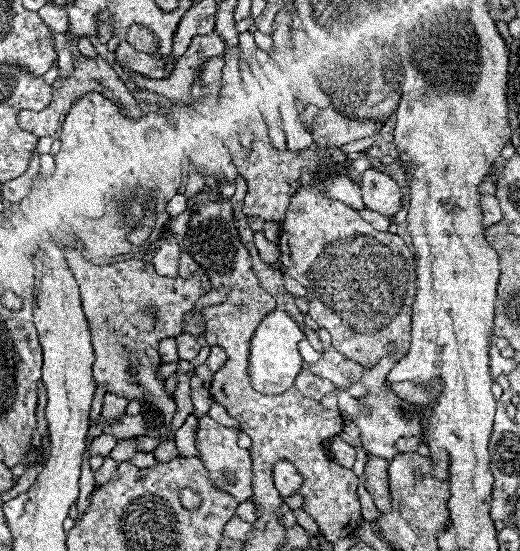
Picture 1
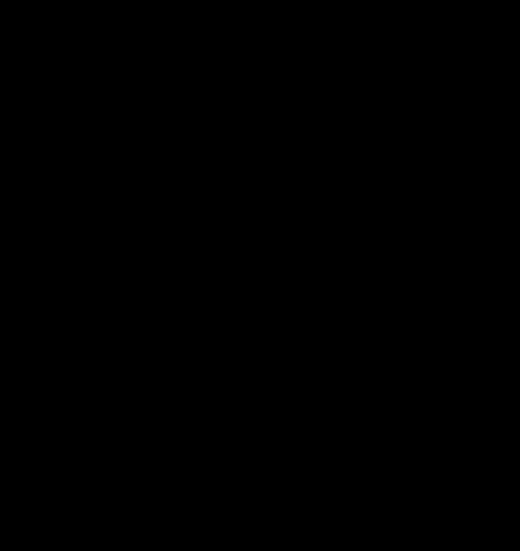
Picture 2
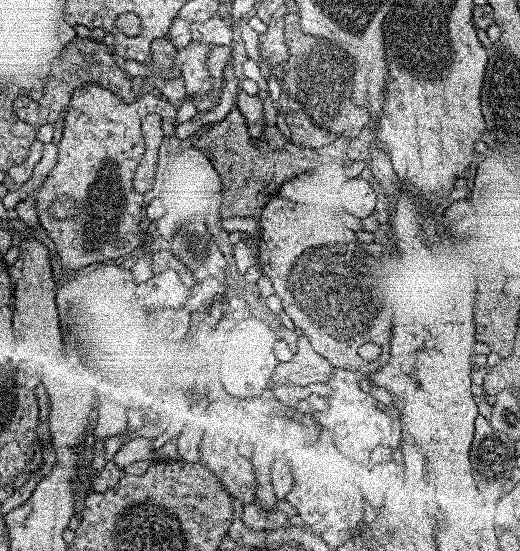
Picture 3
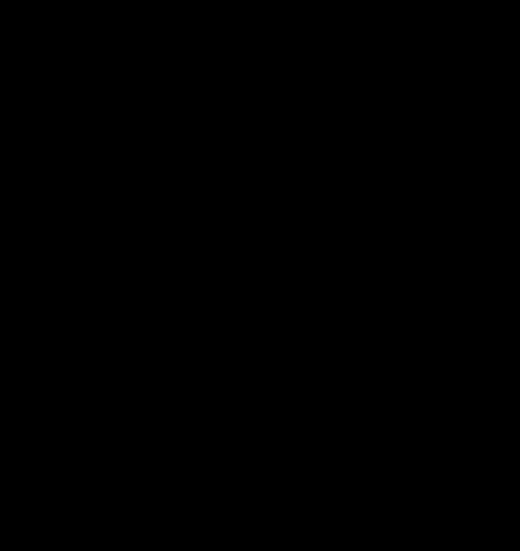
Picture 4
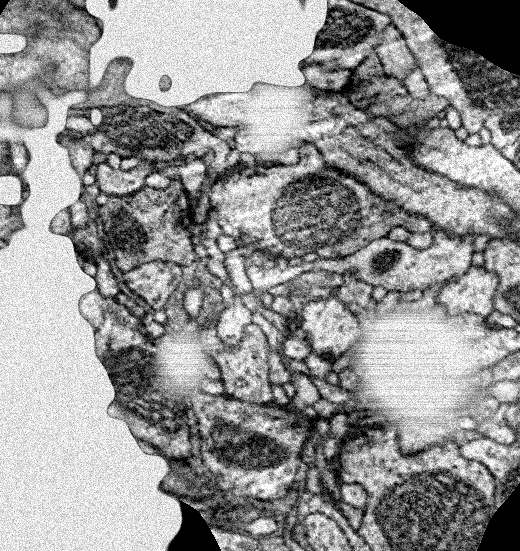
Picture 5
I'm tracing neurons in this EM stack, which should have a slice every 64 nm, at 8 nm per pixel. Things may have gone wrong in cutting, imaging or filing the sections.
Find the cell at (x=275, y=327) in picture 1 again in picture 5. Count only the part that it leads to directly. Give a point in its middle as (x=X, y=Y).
(x=332, y=328)

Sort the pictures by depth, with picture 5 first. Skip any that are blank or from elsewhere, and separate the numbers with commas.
5, 3, 1

